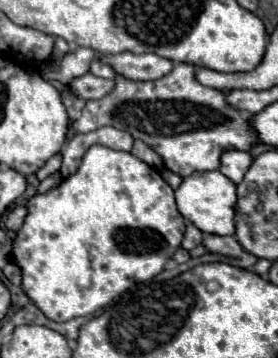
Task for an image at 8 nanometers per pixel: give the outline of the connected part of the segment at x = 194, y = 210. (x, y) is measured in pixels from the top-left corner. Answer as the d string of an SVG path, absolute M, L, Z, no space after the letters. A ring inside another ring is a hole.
M219 170L197 172L189 178L183 178L183 184L175 190L177 208L183 218L191 220L201 232L233 236L235 234L235 204L237 204L237 184L231 182Z

